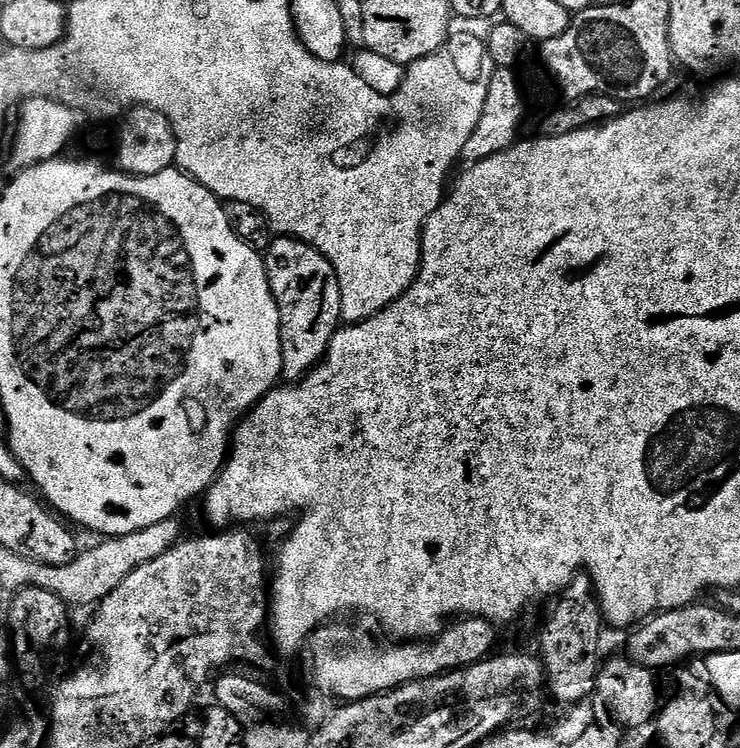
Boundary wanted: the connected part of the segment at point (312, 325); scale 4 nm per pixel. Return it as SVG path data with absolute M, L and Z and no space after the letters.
M277 235L263 257L270 290L280 311L282 376L288 382L302 380L324 359L328 344L342 327L340 279L326 254L292 236Z

